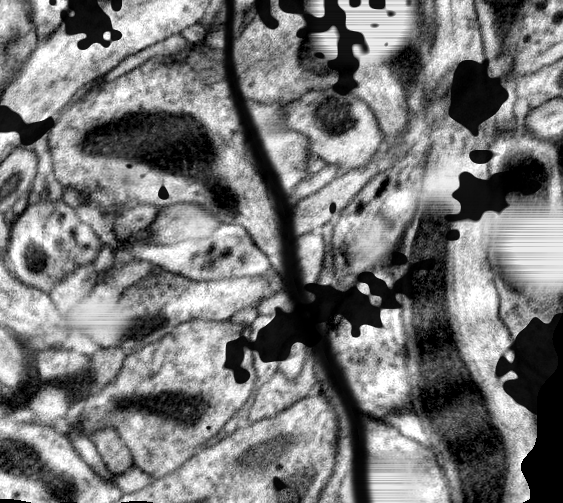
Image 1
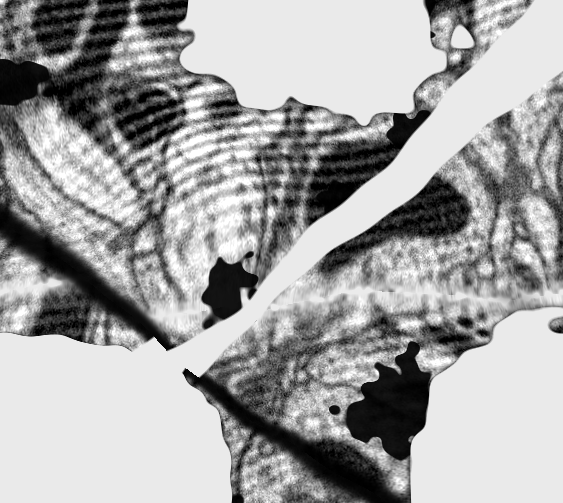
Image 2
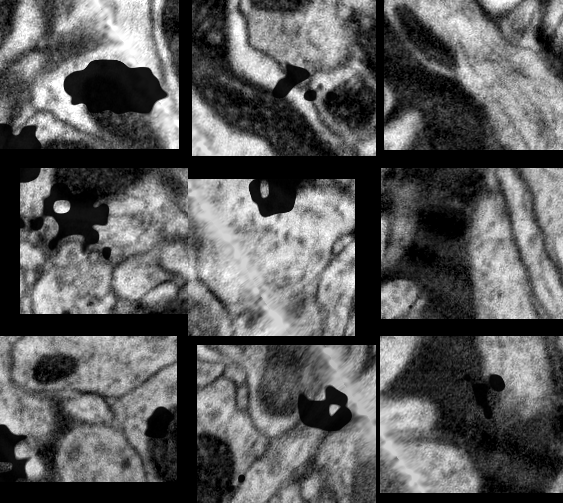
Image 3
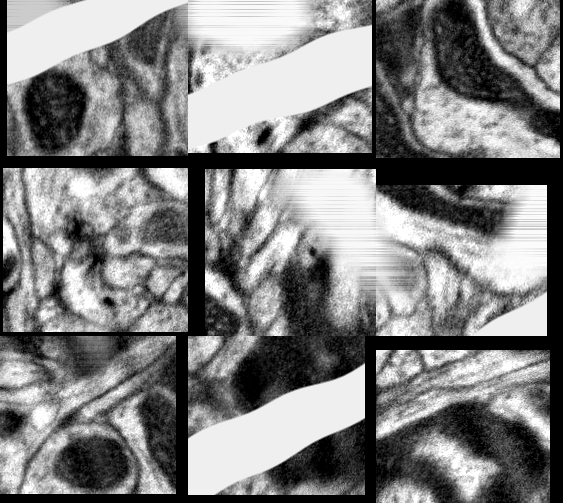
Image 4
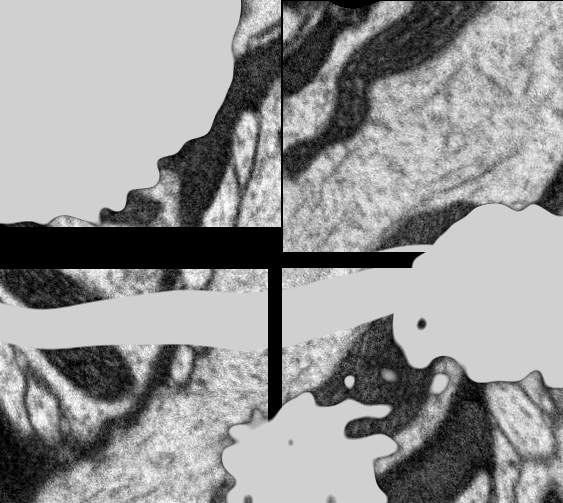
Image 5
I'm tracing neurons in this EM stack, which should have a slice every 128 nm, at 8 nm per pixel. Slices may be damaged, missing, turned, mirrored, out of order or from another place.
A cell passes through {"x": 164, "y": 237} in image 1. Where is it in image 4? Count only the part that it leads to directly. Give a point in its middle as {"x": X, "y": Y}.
{"x": 131, "y": 272}

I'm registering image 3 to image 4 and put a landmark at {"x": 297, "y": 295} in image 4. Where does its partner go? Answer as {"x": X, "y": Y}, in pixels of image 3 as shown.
{"x": 457, "y": 137}

